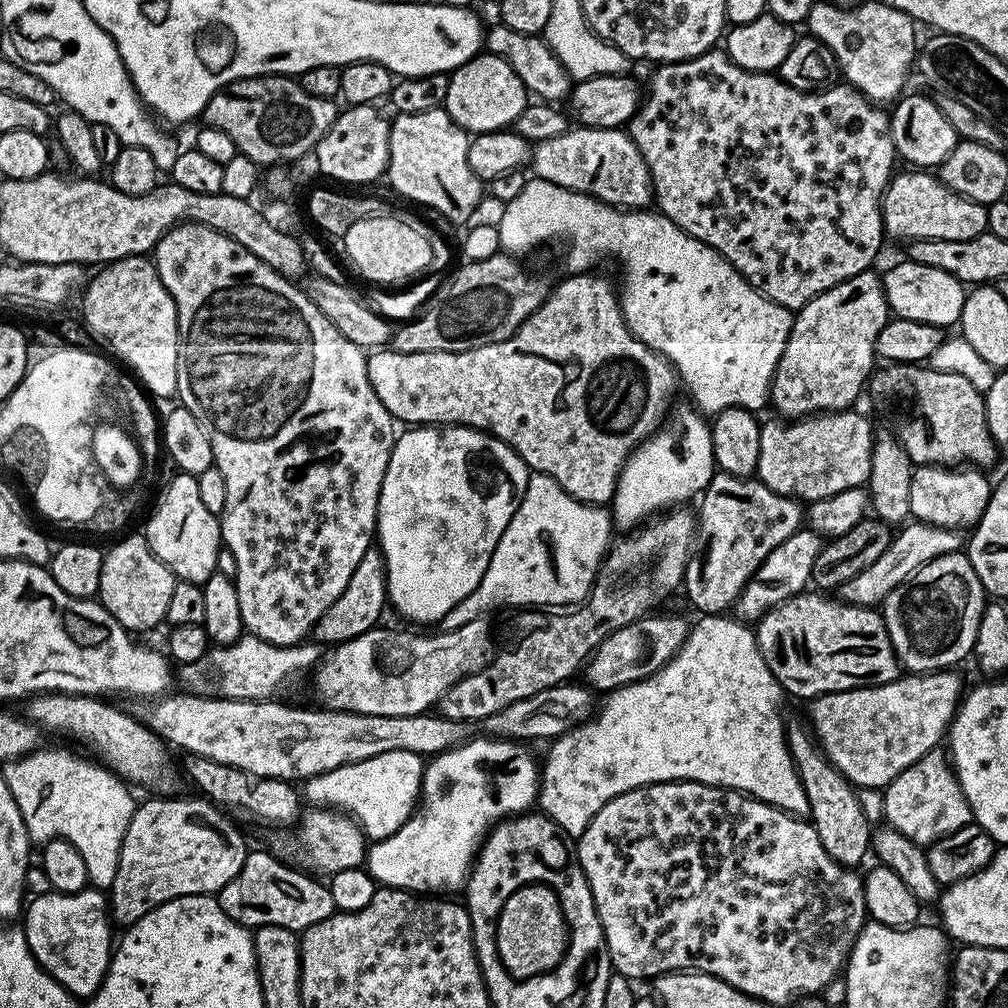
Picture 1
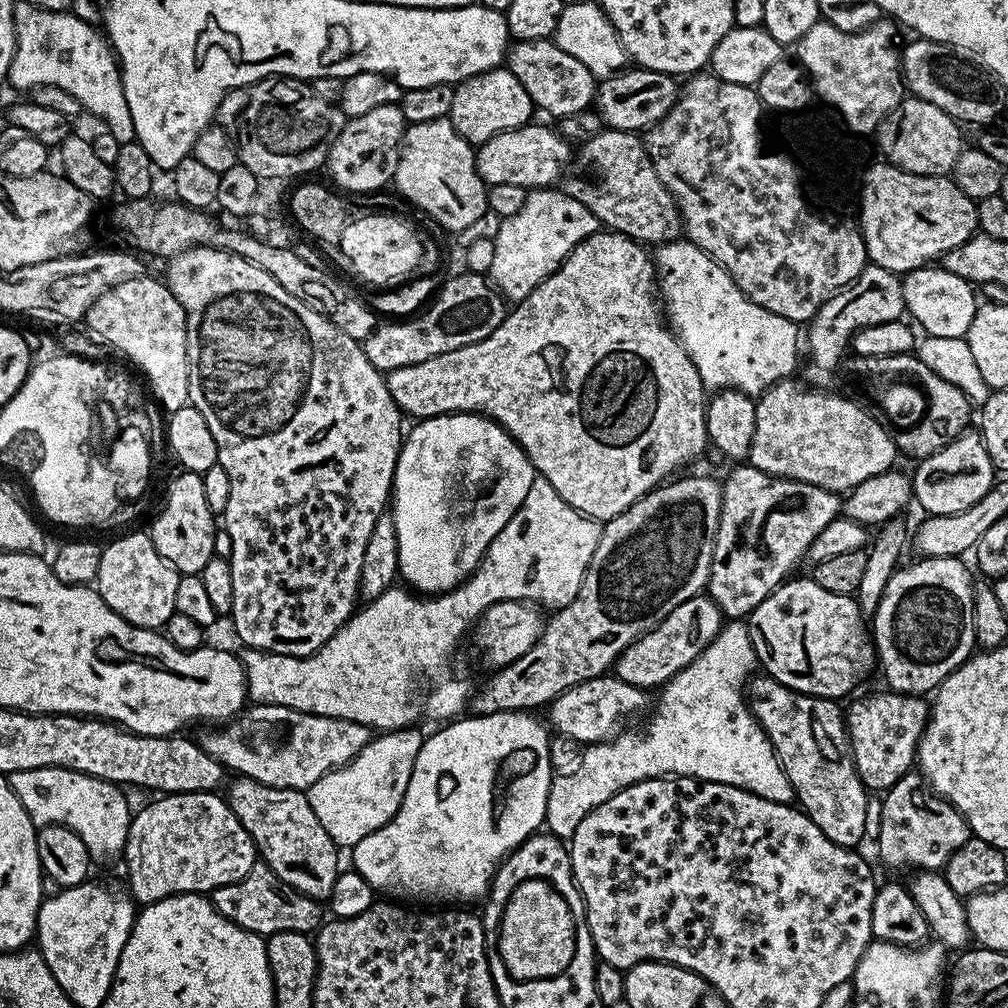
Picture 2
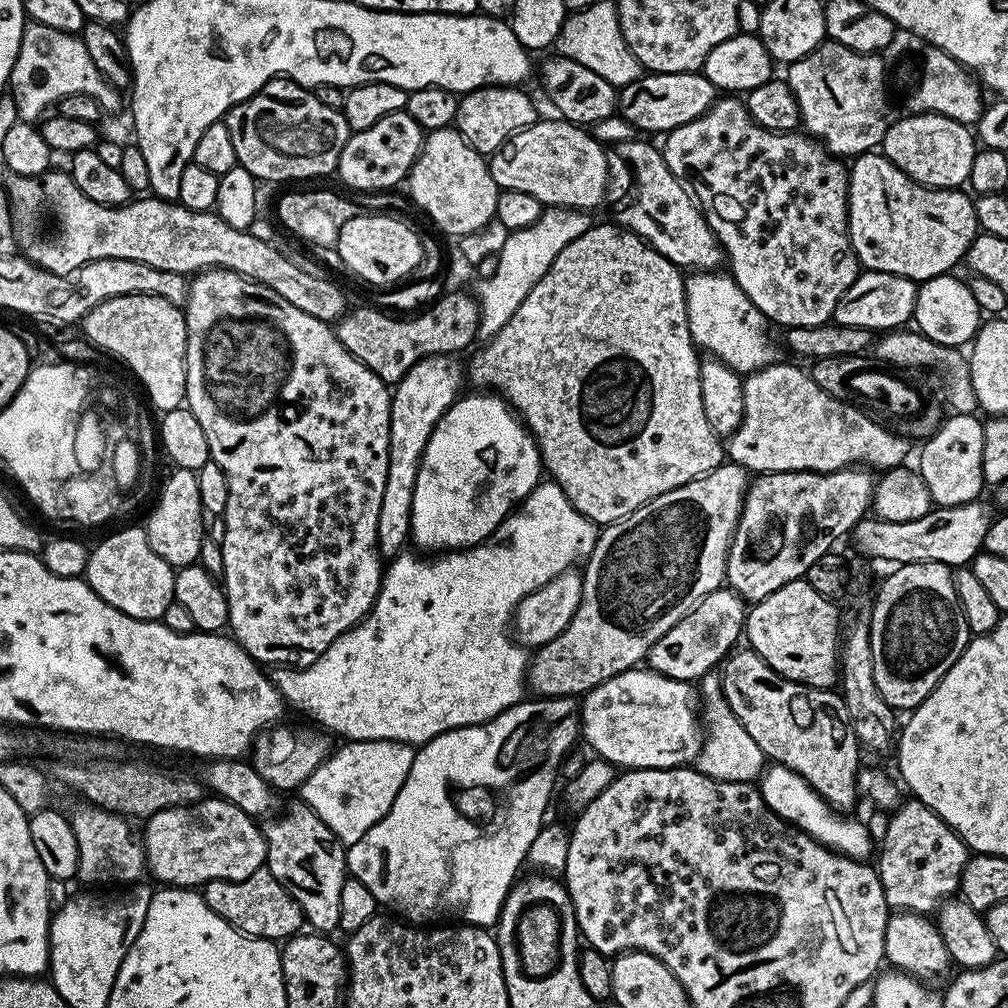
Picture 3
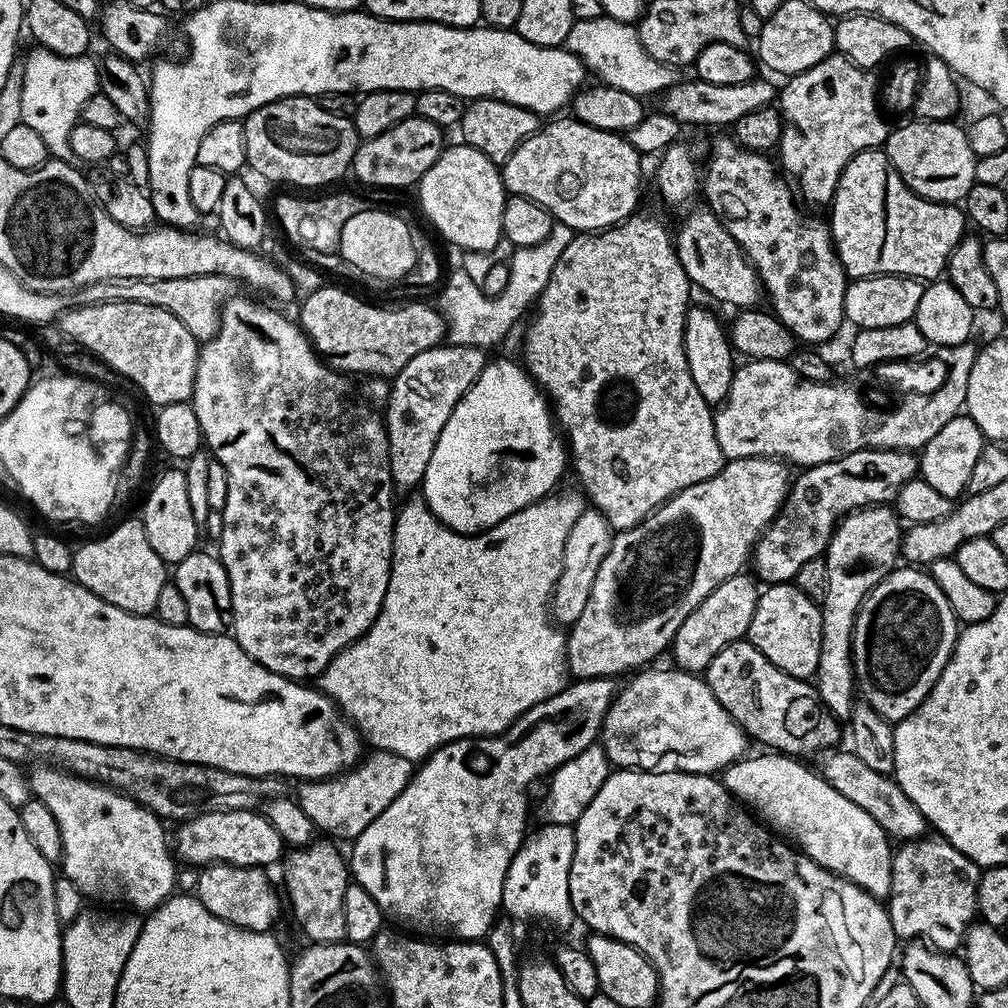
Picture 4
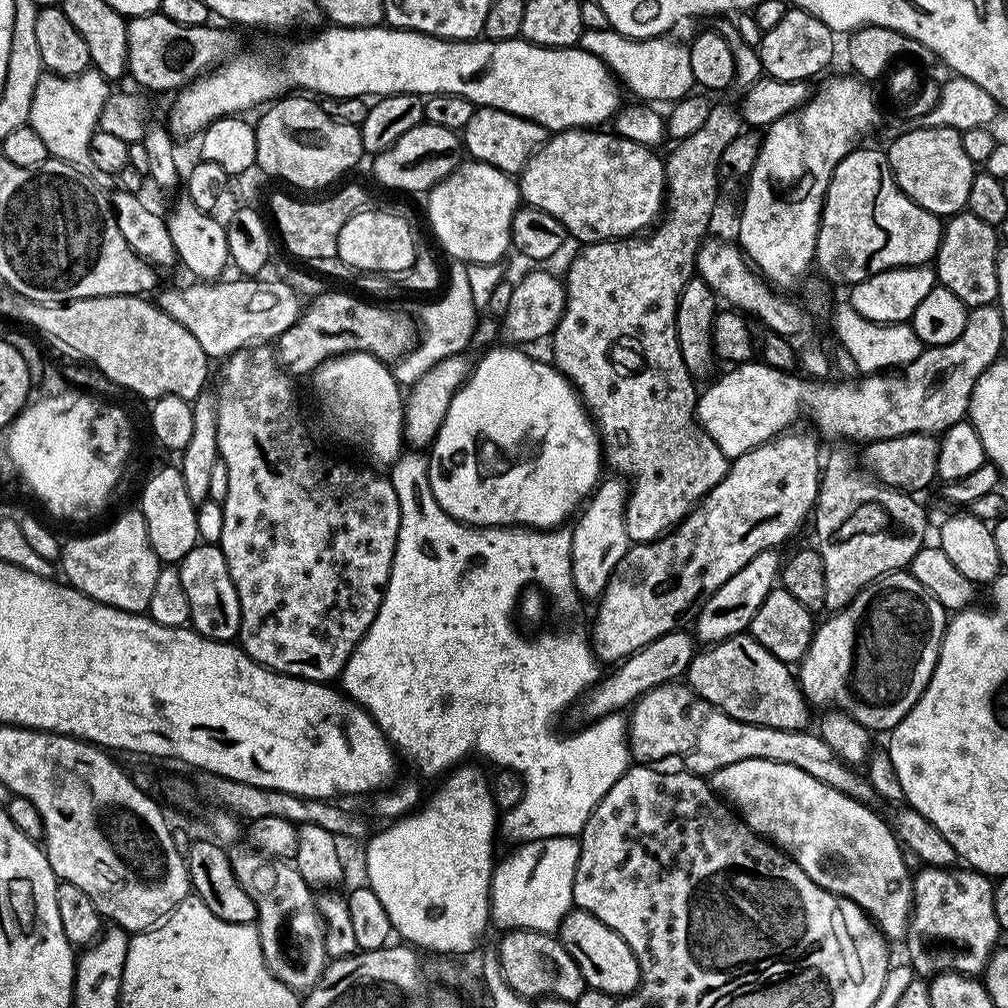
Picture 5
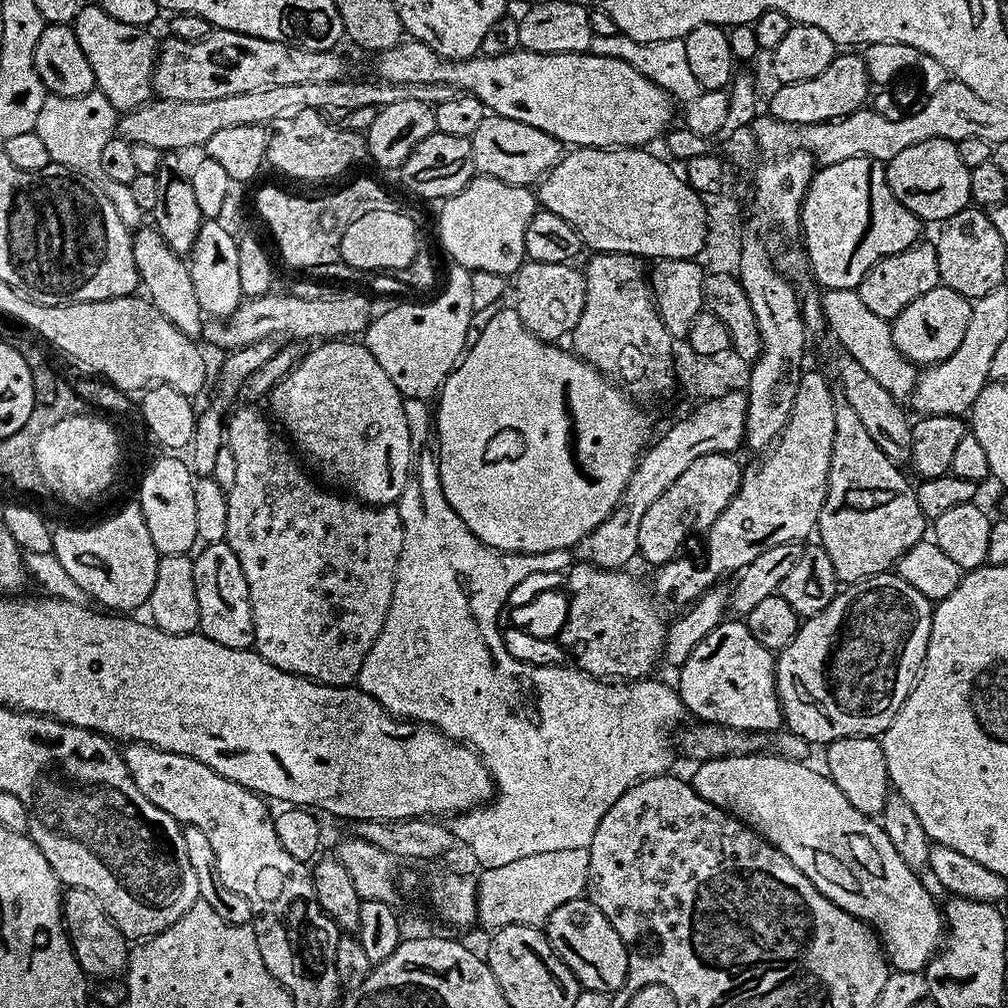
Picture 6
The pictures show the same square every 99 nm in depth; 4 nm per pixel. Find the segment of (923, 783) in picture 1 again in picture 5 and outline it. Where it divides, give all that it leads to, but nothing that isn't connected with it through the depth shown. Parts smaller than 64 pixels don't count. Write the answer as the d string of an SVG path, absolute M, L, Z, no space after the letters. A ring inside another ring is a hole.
M924 866L921 869L920 873L915 873L912 882L910 921L912 920L913 930L921 936L920 945L912 952L913 958L920 964L929 960L936 970L955 970L961 974L983 973L989 956L997 947L996 939L1002 935L998 914L994 914L993 881L984 873L969 870L964 866L947 868Z

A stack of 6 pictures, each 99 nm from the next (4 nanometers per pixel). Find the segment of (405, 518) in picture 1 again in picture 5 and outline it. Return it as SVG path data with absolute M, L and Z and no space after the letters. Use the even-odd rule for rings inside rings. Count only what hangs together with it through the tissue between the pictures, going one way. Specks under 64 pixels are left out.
M505 347L492 348L480 361L477 359L471 376L454 394L445 421L430 445L430 486L438 506L463 524L559 528L596 491L602 479L600 433L580 393L559 368L527 356L519 347Z

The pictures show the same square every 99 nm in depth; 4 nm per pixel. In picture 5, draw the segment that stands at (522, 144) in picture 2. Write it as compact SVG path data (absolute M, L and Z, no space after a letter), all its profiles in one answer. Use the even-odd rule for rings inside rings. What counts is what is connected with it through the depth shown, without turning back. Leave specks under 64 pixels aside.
M566 128L549 135L548 140L526 162L526 166L518 173L521 201L527 207L546 210L553 218L558 218L568 232L569 237L577 236L580 242L595 242L597 240L618 240L643 233L651 229L661 219L662 209L666 204L666 189L664 186L664 161L653 149L642 146L638 142L630 142L626 138L616 135L612 130L589 130L587 128Z

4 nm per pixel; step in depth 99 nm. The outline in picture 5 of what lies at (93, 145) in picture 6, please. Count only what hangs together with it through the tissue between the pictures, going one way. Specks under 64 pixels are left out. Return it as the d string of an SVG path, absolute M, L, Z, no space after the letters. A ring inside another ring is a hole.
M89 70L77 76L40 77L34 90L34 102L30 106L28 124L46 142L46 150L53 160L61 160L81 170L92 168L90 162L90 138L99 129L102 102L106 102L110 82L103 74Z

